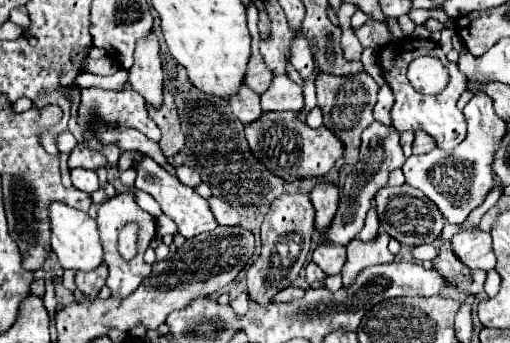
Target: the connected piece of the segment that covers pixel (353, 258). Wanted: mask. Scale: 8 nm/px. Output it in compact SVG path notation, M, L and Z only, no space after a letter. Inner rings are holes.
M382 229L378 233L378 237L370 243L362 243L360 239L350 241L350 245L346 247L348 249L348 261L342 269L344 285L350 285L354 281L354 277L358 277L358 273L370 265L392 263L394 255L388 251L388 241L390 241L390 237Z

